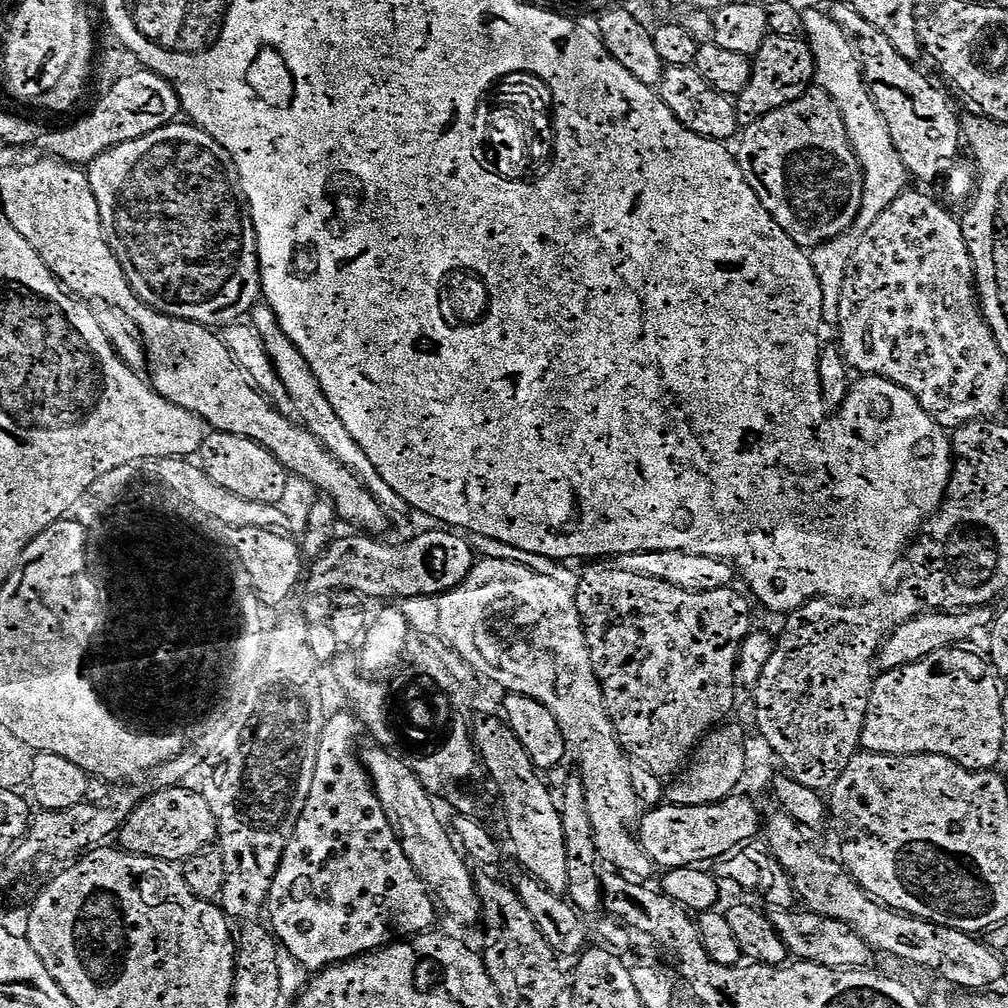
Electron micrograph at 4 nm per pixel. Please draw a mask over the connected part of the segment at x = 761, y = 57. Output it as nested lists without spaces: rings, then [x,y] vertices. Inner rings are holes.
[[[770,34],[753,57],[750,82],[734,102],[735,116],[748,126],[774,109],[796,101],[811,87],[815,79],[815,56],[811,45],[799,37],[782,37]]]

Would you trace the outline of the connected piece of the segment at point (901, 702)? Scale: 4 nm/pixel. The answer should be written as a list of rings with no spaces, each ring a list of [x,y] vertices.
[[[953,646],[940,649],[922,658],[916,664],[904,665],[901,668],[881,671],[875,681],[872,690],[871,707],[868,715],[864,718],[864,729],[860,735],[860,748],[866,752],[877,752],[883,756],[916,756],[920,752],[929,752],[935,756],[948,756],[954,763],[961,764],[964,768],[973,770],[992,770],[997,767],[1000,755],[1005,755],[1006,749],[1003,746],[1003,698],[1005,693],[1000,690],[1001,677],[998,675],[995,665],[991,659],[979,656],[976,652],[967,652],[967,647]]]

